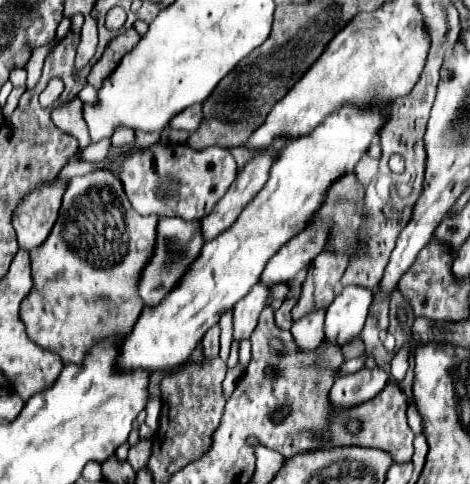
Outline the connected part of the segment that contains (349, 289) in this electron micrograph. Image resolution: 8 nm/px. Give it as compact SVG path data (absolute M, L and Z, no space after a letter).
M345 286L335 300L327 306L325 310L325 342L327 344L337 344L343 346L347 344L353 336L359 336L365 324L365 318L369 314L369 306L373 300L373 292L369 288L359 288L359 286Z

